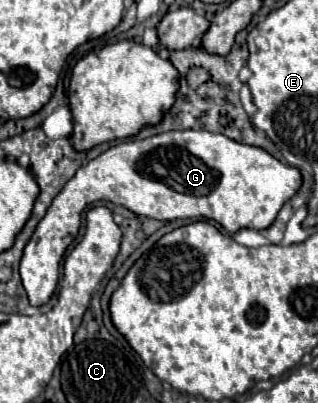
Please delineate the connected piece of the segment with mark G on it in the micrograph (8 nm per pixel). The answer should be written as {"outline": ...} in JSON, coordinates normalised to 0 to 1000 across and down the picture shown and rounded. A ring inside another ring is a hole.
{"outline":[[[557,323],[519,328],[494,337],[469,337],[456,347],[406,347],[368,362],[349,362],[280,407],[242,422],[242,432],[198,462],[198,471],[173,486],[135,546],[116,556],[91,605],[72,620],[66,640],[66,695],[85,720],[97,759],[135,759],[173,725],[186,700],[186,650],[211,620],[211,610],[236,596],[255,566],[255,531],[286,501],[336,496],[355,506],[381,506],[425,531],[487,541],[487,546],[676,546],[714,576],[745,576],[758,566],[833,571],[858,556],[884,511],[928,486],[947,462],[947,432],[934,417],[877,402],[840,372],[752,357],[701,333],[651,328],[651,323]]]}

